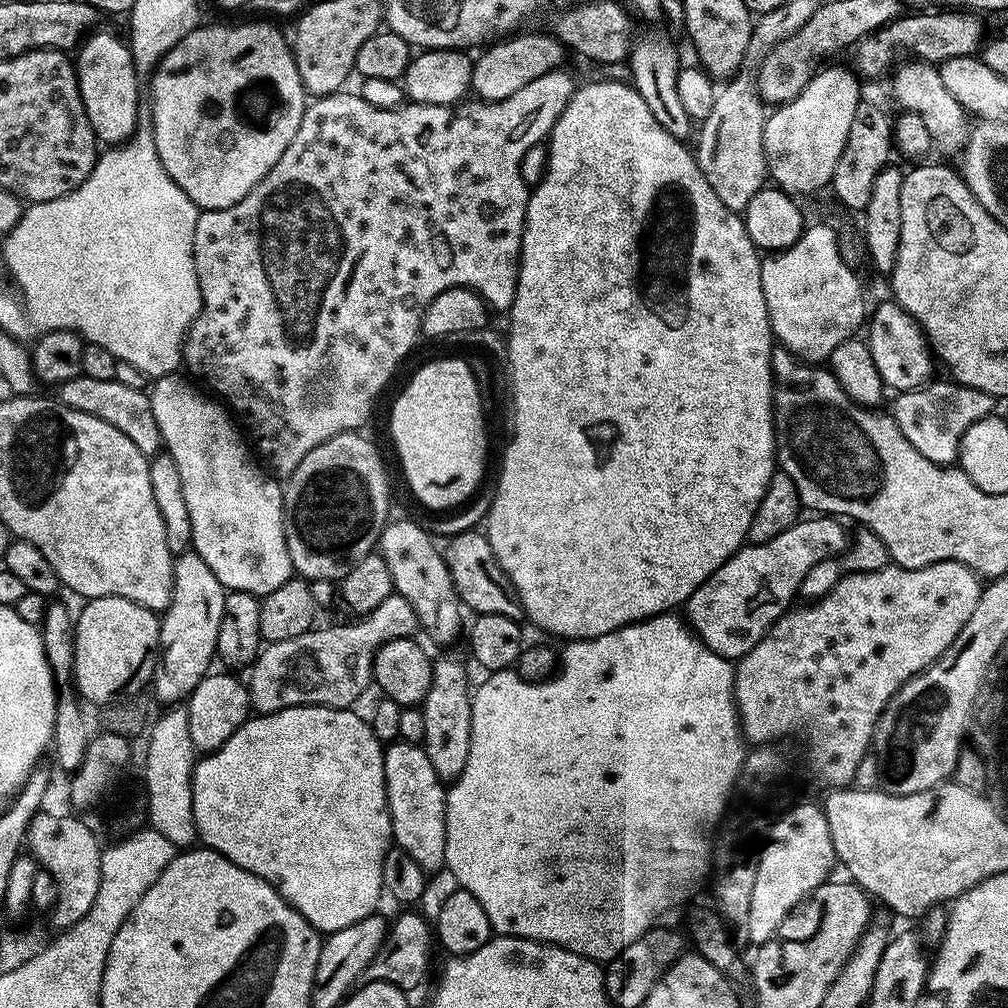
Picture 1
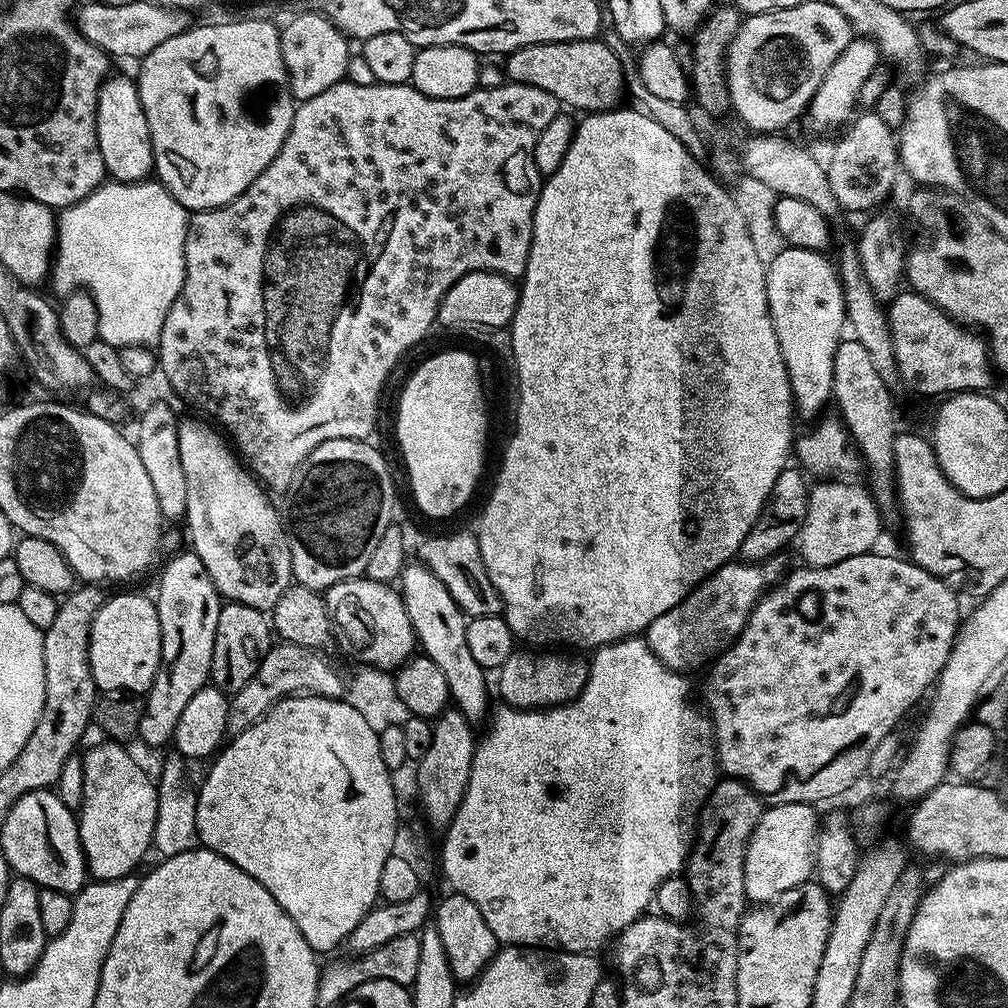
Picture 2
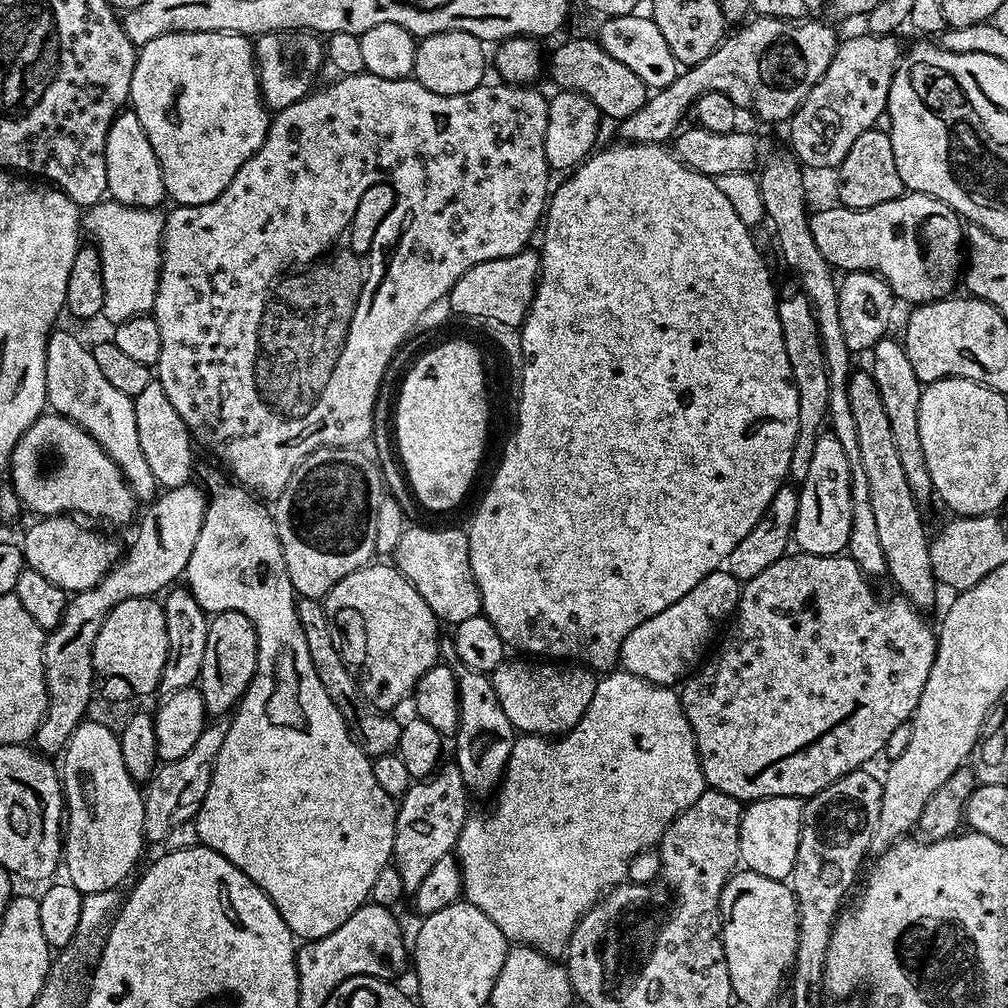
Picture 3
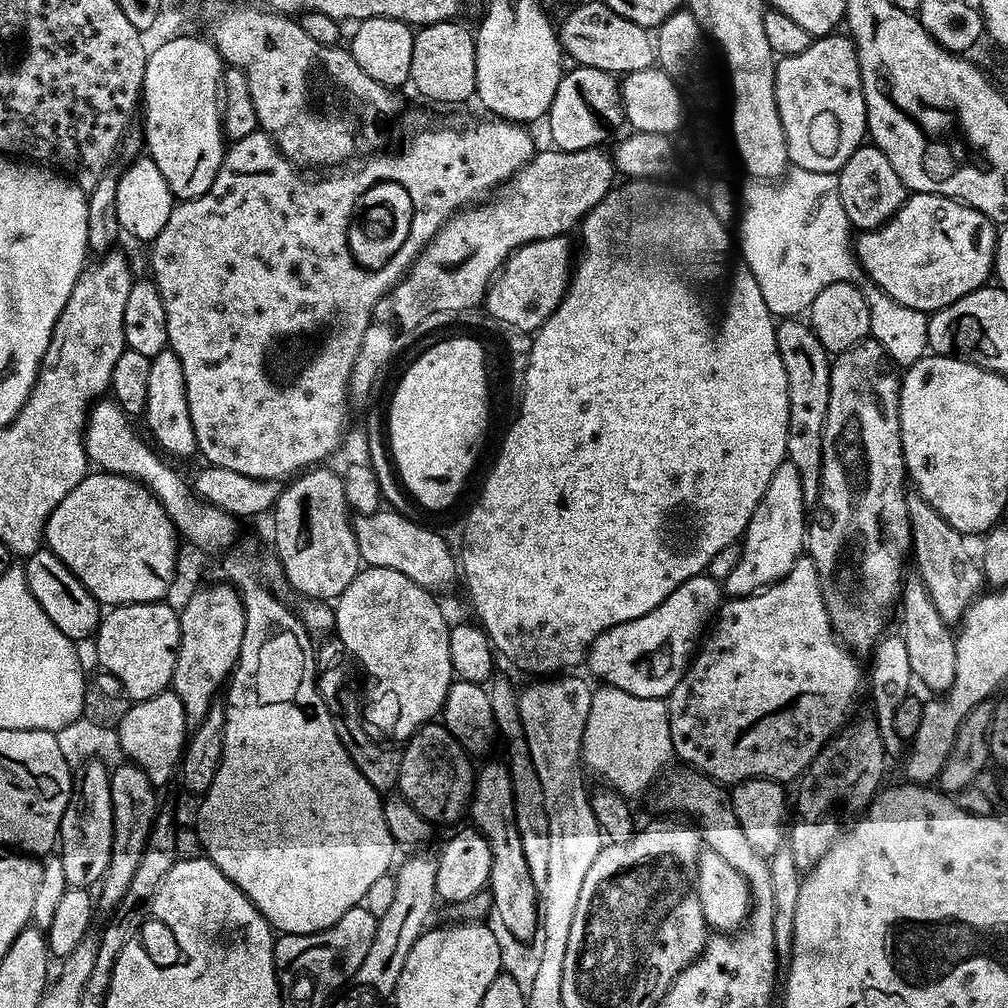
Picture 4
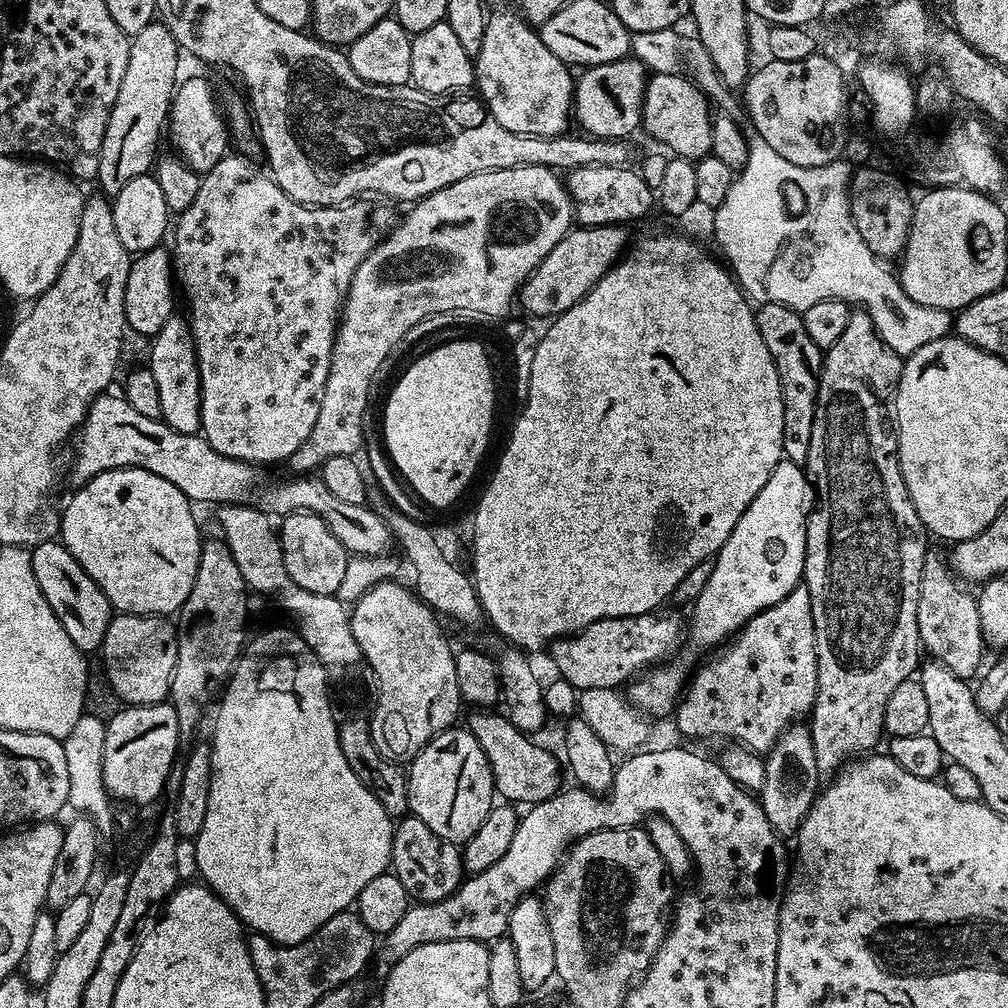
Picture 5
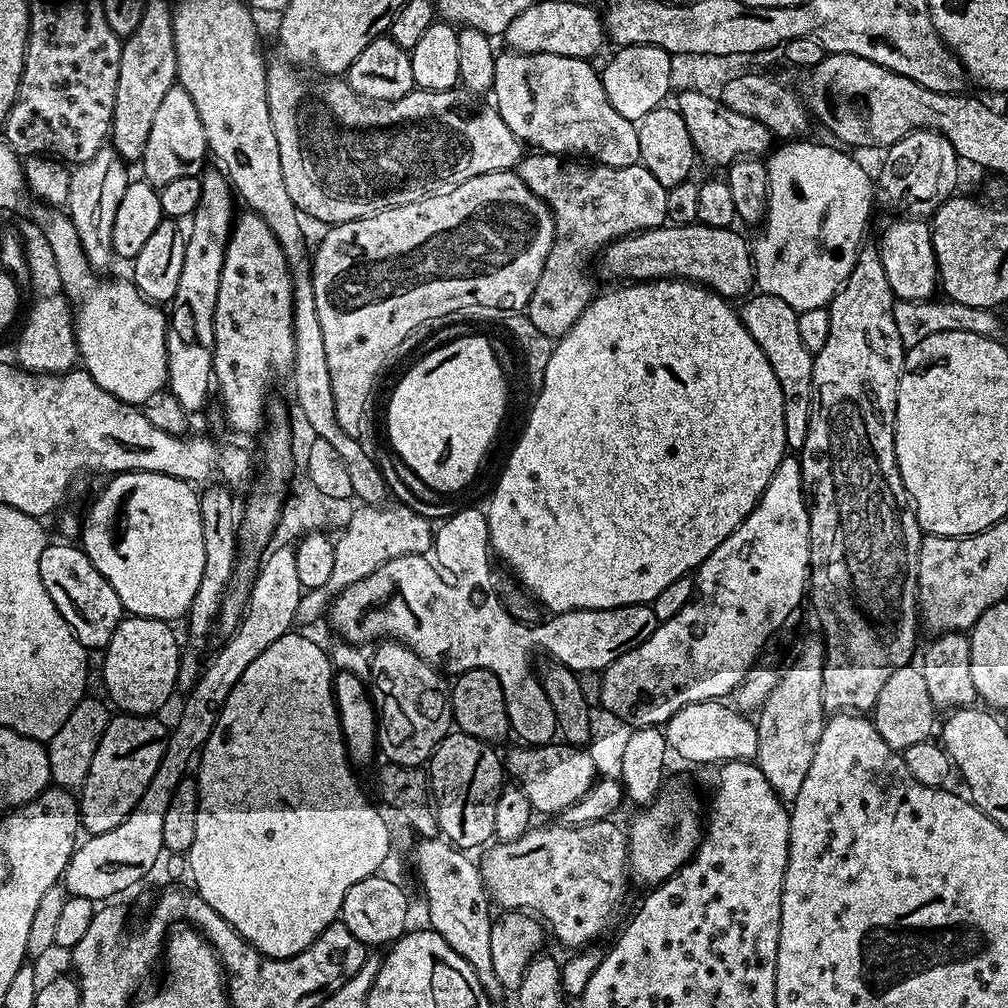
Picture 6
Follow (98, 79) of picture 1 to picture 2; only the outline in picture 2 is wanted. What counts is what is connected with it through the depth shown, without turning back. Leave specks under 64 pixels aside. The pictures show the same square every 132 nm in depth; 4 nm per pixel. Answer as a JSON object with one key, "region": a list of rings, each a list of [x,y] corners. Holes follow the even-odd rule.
{"region":[[[109,75],[100,87],[96,107],[96,133],[102,150],[105,173],[118,184],[138,184],[154,172],[152,139],[146,114],[142,110],[140,90],[135,79]]]}

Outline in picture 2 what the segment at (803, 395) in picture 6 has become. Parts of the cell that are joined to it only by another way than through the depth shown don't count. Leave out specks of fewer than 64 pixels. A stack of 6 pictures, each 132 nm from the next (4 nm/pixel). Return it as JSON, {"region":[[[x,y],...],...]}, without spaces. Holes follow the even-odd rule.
{"region":[[[824,478],[808,489],[806,518],[800,527],[800,556],[809,568],[834,566],[846,558],[866,554],[880,540],[880,508],[860,484],[847,484],[844,478]]]}

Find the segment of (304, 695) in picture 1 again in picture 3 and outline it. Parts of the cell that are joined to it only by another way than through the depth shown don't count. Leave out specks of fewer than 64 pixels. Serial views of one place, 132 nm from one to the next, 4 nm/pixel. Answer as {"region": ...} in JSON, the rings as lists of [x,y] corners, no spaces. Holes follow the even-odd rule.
{"region":[[[224,718],[209,723],[198,734],[198,742],[182,758],[165,760],[157,767],[154,775],[143,785],[145,804],[144,839],[149,845],[163,845],[164,840],[174,830],[174,826],[186,824],[196,819],[196,809],[206,798],[206,790],[210,790],[210,778],[214,774],[214,766],[218,762],[218,754],[222,750],[222,742],[226,742],[229,721]]]}

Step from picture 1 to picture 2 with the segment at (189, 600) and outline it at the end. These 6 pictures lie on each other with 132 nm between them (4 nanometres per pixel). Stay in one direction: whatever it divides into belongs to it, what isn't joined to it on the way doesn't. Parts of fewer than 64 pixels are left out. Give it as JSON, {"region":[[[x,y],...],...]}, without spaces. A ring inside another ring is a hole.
{"region":[[[191,550],[180,552],[165,562],[154,599],[162,634],[162,650],[154,682],[143,701],[144,713],[140,716],[138,733],[138,740],[152,748],[159,744],[172,744],[172,735],[178,726],[178,718],[182,718],[182,710],[186,710],[186,702],[190,702],[190,698],[194,698],[194,694],[209,683],[218,614],[222,607],[220,593],[208,579],[198,554]]]}

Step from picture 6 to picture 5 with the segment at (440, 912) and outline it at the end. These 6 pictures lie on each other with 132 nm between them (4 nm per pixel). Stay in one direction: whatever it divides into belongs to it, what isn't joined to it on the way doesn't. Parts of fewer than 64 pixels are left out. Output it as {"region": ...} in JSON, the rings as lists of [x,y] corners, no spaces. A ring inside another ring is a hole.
{"region":[[[408,814],[393,827],[391,869],[417,903],[440,901],[459,888],[464,880],[463,855],[457,845],[434,834],[421,819]]]}

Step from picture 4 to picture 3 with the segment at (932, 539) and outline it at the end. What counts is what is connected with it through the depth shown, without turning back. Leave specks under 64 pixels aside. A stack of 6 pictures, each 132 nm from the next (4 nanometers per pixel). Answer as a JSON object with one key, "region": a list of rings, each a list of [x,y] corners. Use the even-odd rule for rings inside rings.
{"region":[[[885,338],[870,350],[872,365],[870,371],[878,386],[878,394],[882,394],[882,406],[886,409],[886,418],[890,421],[890,430],[894,437],[894,446],[898,449],[898,458],[902,461],[902,470],[906,470],[906,482],[910,482],[910,490],[917,501],[933,499],[934,489],[930,470],[926,466],[926,454],[922,454],[922,438],[918,438],[918,406],[924,389],[914,374],[914,366],[910,366],[910,358],[906,358],[906,350],[899,339]]]}

